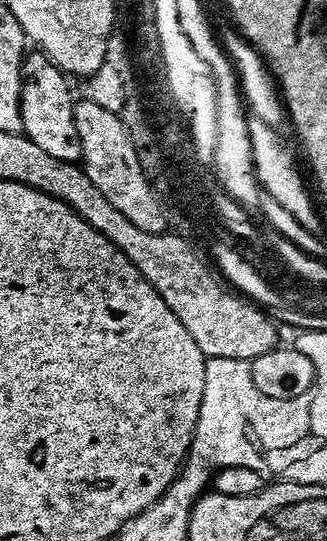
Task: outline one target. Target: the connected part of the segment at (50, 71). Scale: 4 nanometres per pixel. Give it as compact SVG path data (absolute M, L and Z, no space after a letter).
M28 54L23 61L23 92L19 98L21 105L22 134L34 148L44 150L55 159L66 161L82 160L83 150L75 124L76 100L71 99L68 76L60 71L46 55Z

